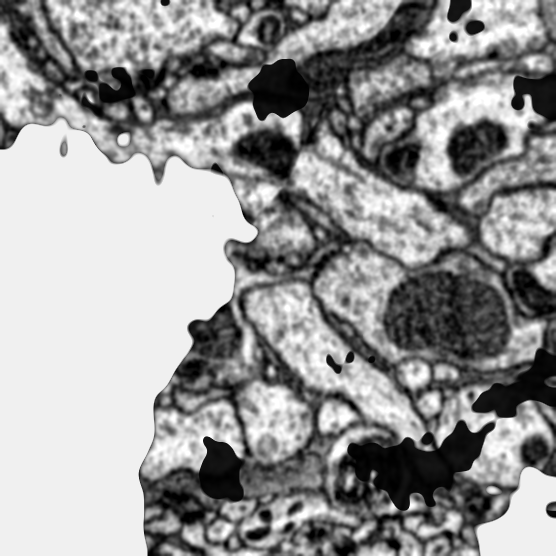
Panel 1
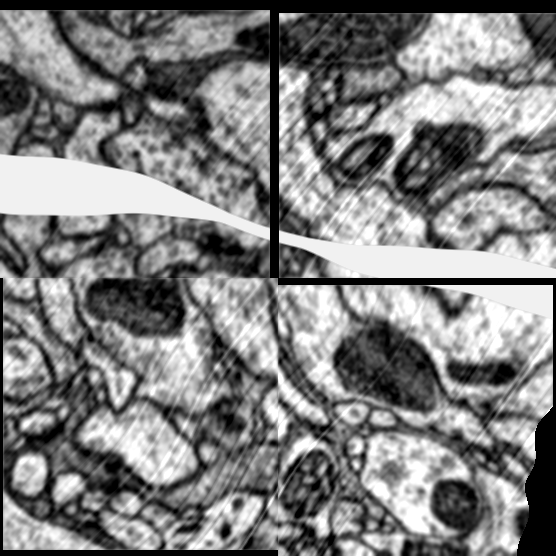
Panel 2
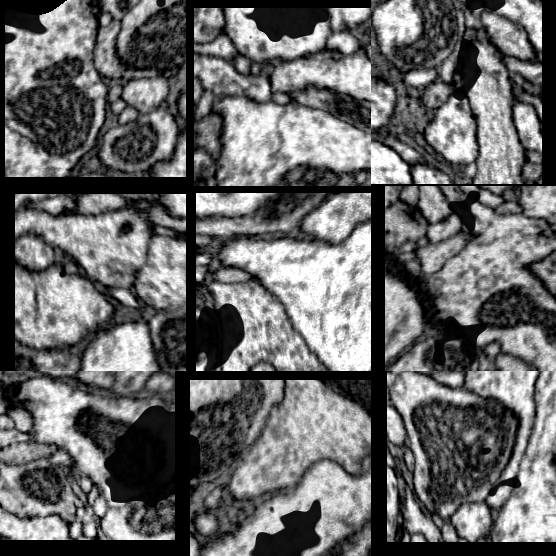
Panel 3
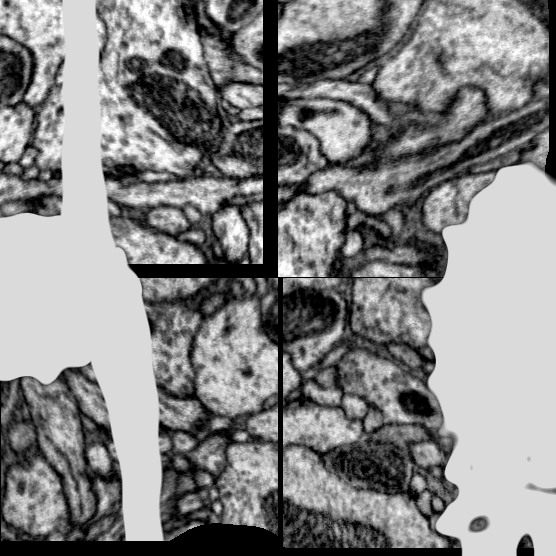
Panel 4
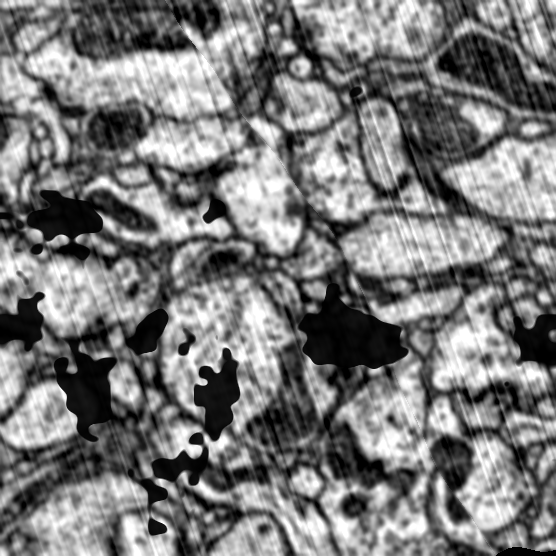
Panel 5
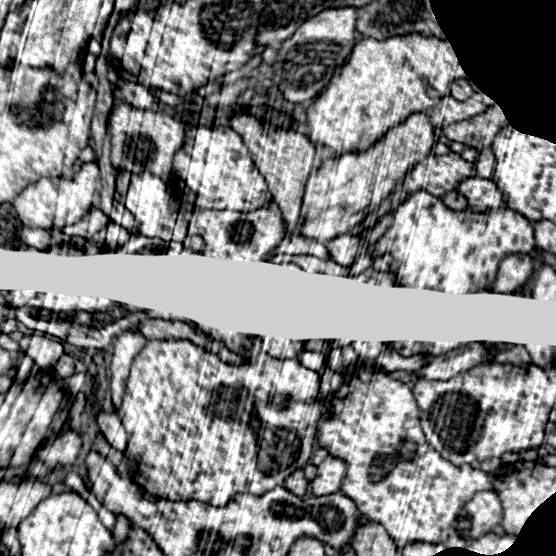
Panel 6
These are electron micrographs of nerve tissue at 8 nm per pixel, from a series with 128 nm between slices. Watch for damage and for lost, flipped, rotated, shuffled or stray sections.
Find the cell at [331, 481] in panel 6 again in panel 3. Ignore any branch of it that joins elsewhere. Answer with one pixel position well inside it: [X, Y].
[148, 95]

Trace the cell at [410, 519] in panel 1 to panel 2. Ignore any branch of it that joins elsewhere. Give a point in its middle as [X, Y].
[514, 520]

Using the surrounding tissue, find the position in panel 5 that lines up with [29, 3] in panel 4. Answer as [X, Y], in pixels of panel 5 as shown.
[465, 482]

